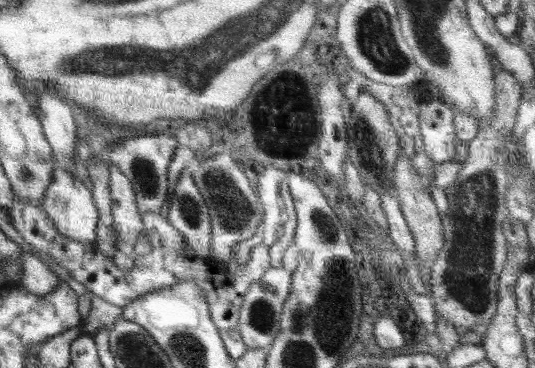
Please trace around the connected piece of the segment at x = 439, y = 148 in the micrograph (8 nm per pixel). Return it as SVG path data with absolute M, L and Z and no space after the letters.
M429 99L419 105L417 121L424 151L434 163L454 158L458 138L454 129L454 112L443 100Z

